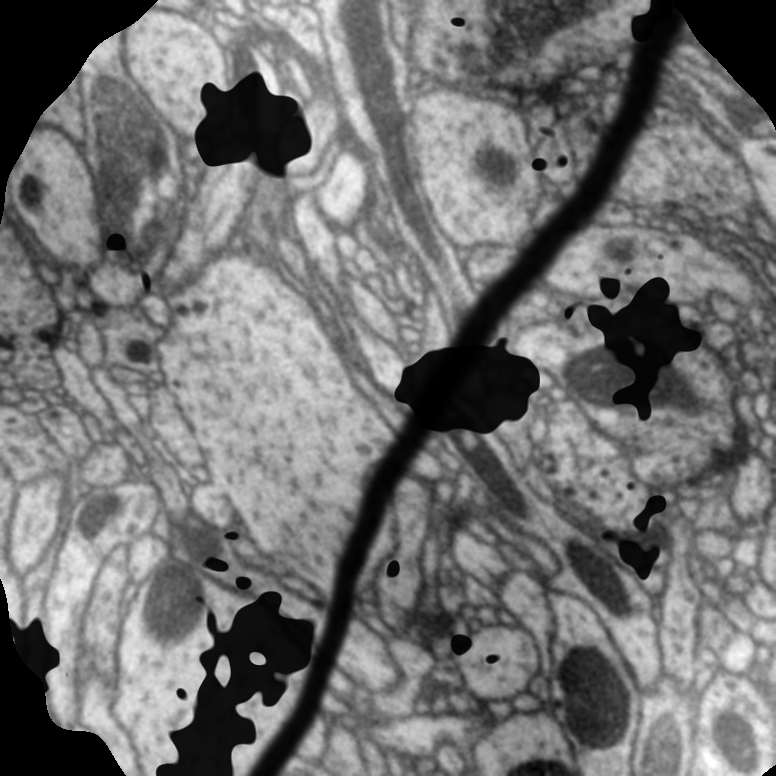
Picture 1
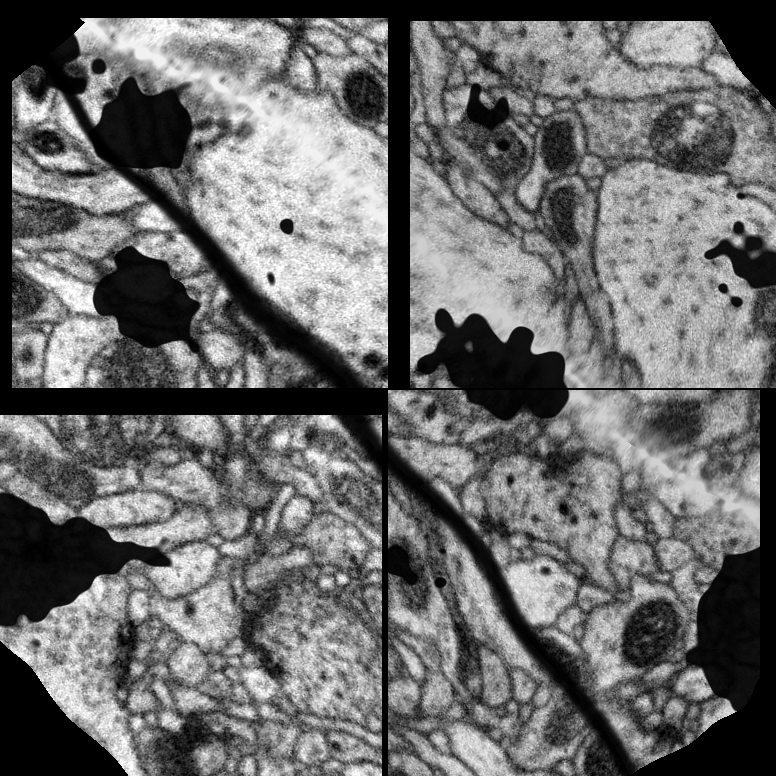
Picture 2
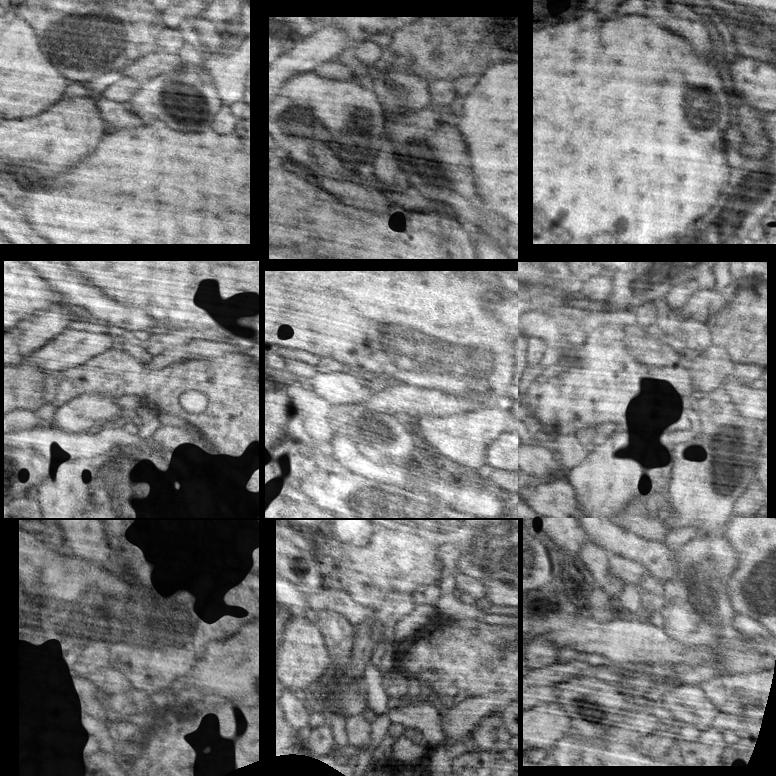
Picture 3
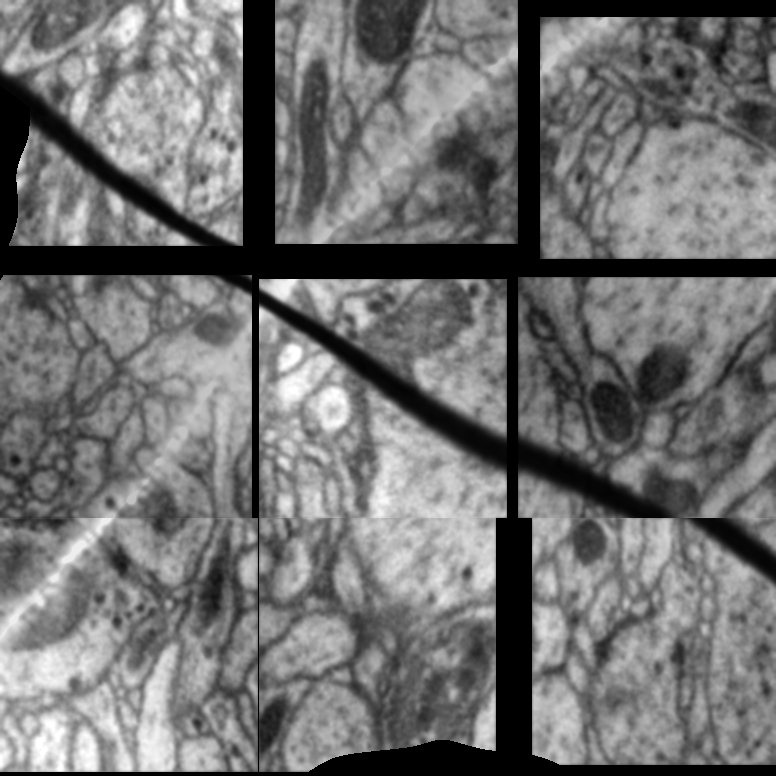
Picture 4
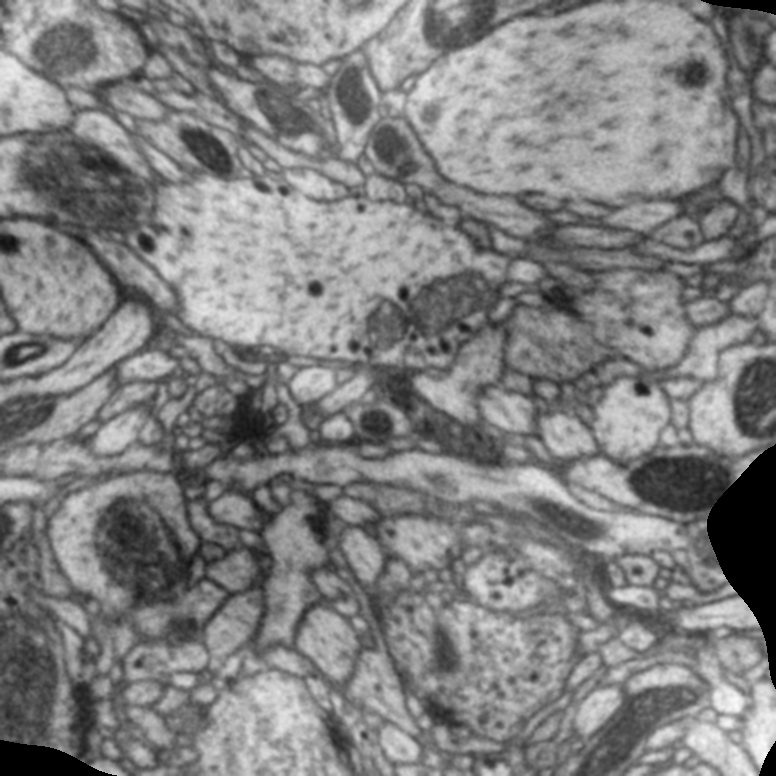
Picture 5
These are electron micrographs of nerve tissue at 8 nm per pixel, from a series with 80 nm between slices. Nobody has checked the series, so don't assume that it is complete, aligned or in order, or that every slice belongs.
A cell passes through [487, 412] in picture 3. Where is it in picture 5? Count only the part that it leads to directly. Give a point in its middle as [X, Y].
[453, 394]

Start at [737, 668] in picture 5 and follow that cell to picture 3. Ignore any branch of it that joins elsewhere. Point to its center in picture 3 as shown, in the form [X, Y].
[687, 704]

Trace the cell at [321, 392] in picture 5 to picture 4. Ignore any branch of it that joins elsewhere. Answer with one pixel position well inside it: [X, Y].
[327, 409]

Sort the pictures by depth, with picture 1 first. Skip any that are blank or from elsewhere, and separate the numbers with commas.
1, 4, 5, 2, 3

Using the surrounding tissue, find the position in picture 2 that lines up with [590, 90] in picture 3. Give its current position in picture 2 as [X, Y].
[685, 239]

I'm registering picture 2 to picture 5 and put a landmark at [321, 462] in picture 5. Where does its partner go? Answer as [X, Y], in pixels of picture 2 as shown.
[325, 436]

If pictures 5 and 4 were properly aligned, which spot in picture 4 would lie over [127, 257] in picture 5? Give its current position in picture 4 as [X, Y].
[374, 666]

